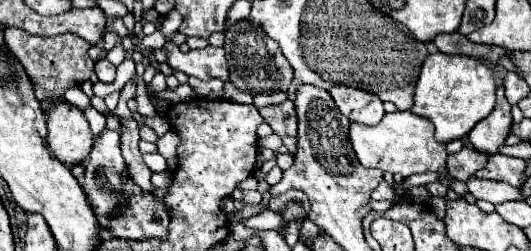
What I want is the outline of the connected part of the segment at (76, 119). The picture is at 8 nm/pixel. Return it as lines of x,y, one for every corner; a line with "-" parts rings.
57,102
49,110
47,130
47,144
63,164
81,164
93,150
93,134
85,114
67,102

